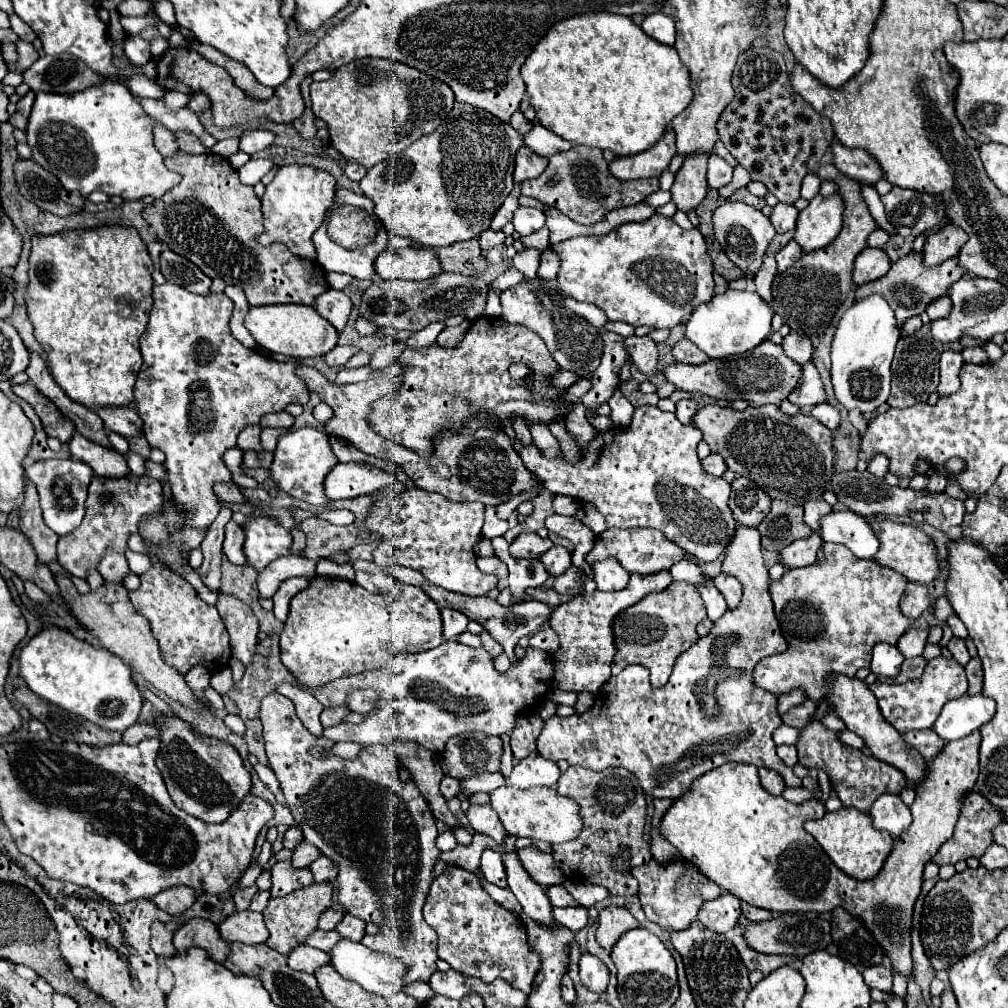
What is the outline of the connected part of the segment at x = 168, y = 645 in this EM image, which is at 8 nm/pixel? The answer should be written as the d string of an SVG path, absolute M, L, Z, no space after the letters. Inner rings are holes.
M147 554L151 568L141 574L141 586L129 592L129 600L137 614L145 616L151 624L151 632L159 642L161 656L181 674L187 674L193 666L207 666L211 674L223 670L231 658L229 634L215 606L203 602L195 588L181 576L179 570L167 566L159 556Z

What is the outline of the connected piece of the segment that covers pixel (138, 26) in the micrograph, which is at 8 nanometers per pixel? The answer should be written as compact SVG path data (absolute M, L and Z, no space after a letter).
M157 14L154 17L125 17L120 16L120 23L124 31L129 35L137 35L148 26L154 26L154 24L160 20Z

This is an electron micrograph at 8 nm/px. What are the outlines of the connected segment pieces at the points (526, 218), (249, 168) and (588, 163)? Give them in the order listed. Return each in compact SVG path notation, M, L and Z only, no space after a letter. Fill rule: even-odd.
M519 206L517 212L513 214L511 222L515 226L515 232L519 232L521 236L527 236L527 234L533 234L539 228L545 226L545 214L541 210L537 210L537 208Z
M259 158L259 160L249 160L245 166L239 168L239 178L243 184L255 186L269 170L271 170L273 162L267 158Z
M575 146L579 152L579 160L569 160L571 152L559 152L549 158L549 166L539 178L525 180L521 184L521 194L531 196L551 208L557 208L577 224L595 224L605 218L607 212L621 206L635 206L643 202L649 194L659 190L659 178L645 180L617 180L607 166L601 150L589 146Z

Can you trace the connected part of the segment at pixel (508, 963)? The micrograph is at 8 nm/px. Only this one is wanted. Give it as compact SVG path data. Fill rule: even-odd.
M447 864L447 870L431 884L423 916L439 936L439 958L449 962L453 970L465 976L475 976L483 982L503 978L513 988L525 994L531 992L535 972L541 968L541 956L529 946L521 918L499 906L483 890L473 872Z

